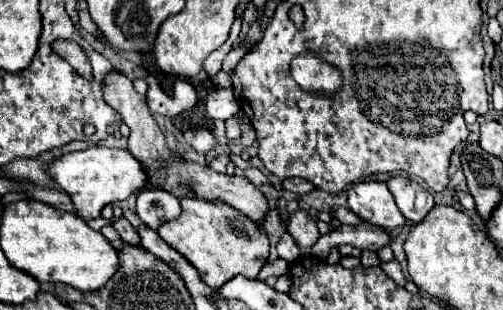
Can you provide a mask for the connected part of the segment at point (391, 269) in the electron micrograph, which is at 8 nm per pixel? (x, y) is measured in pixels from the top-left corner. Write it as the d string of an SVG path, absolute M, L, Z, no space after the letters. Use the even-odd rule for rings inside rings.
M396 261L384 263L384 265L382 265L382 269L384 269L384 273L386 273L388 277L392 277L396 283L402 283L402 281L404 281L404 275L402 275L402 271L400 271L400 265L398 265Z

